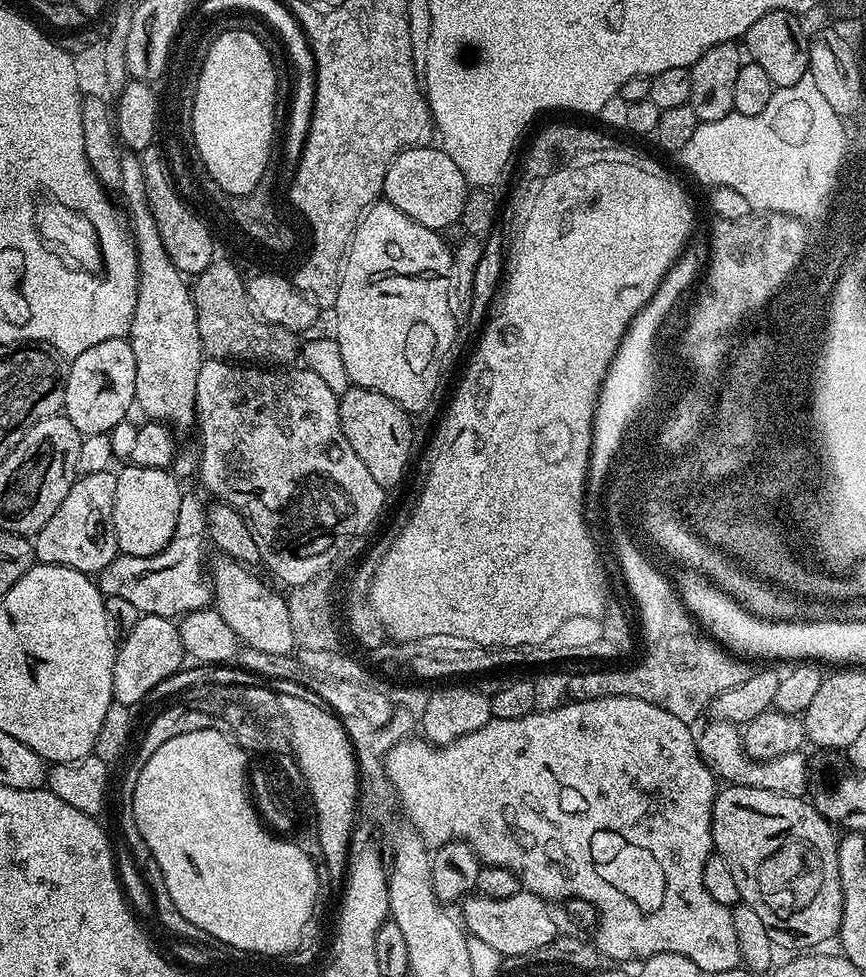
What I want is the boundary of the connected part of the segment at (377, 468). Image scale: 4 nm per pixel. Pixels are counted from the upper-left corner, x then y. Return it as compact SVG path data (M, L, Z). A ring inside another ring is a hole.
M350 386L339 393L340 425L342 434L346 434L346 442L350 442L354 454L362 458L366 470L374 477L374 482L386 490L392 490L395 484L404 480L408 472L408 463L412 460L412 420L398 402L386 398L386 394L378 394L374 390L366 390Z

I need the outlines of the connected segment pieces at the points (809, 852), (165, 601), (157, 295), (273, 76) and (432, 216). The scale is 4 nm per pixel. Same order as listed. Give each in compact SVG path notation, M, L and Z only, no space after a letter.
M728 784L721 787L712 803L712 847L715 855L726 858L726 866L734 873L734 883L738 885L738 894L746 906L753 908L766 925L766 934L770 934L773 945L780 948L796 948L792 950L816 950L819 944L835 937L840 931L842 922L842 882L838 874L838 832L837 829L816 809L815 803L809 802L804 796L778 794L774 790L762 790L754 786Z
M185 495L180 501L178 522L174 526L174 538L158 554L149 556L125 556L118 554L110 566L106 566L98 576L98 587L105 596L123 598L138 606L141 614L146 616L166 616L179 618L187 612L199 608L207 608L214 600L214 584L204 577L204 544L206 545L206 508L200 505L194 497Z
M128 150L121 155L122 178L119 193L124 194L124 202L128 206L127 217L130 220L130 235L134 241L137 254L137 296L132 326L126 336L134 350L134 370L136 371L136 404L145 412L149 421L166 424L173 430L197 427L196 395L198 394L198 370L206 357L204 347L198 334L198 314L194 306L194 298L189 281L184 273L170 262L170 254L166 254L166 246L162 246L162 234L158 234L156 213L152 211L152 202L148 195L146 182L146 165L140 161L137 153Z
M234 29L221 32L216 38L216 41L208 44L205 62L197 78L192 108L193 142L210 178L229 197L241 198L261 187L260 179L268 168L268 155L272 152L272 131L278 123L275 114L278 70L272 65L269 46L263 45L254 34Z
M443 147L407 148L400 152L388 168L384 179L383 199L393 204L402 214L427 228L445 230L453 224L459 225L460 215L468 197L470 185L454 166L454 158L446 154Z

